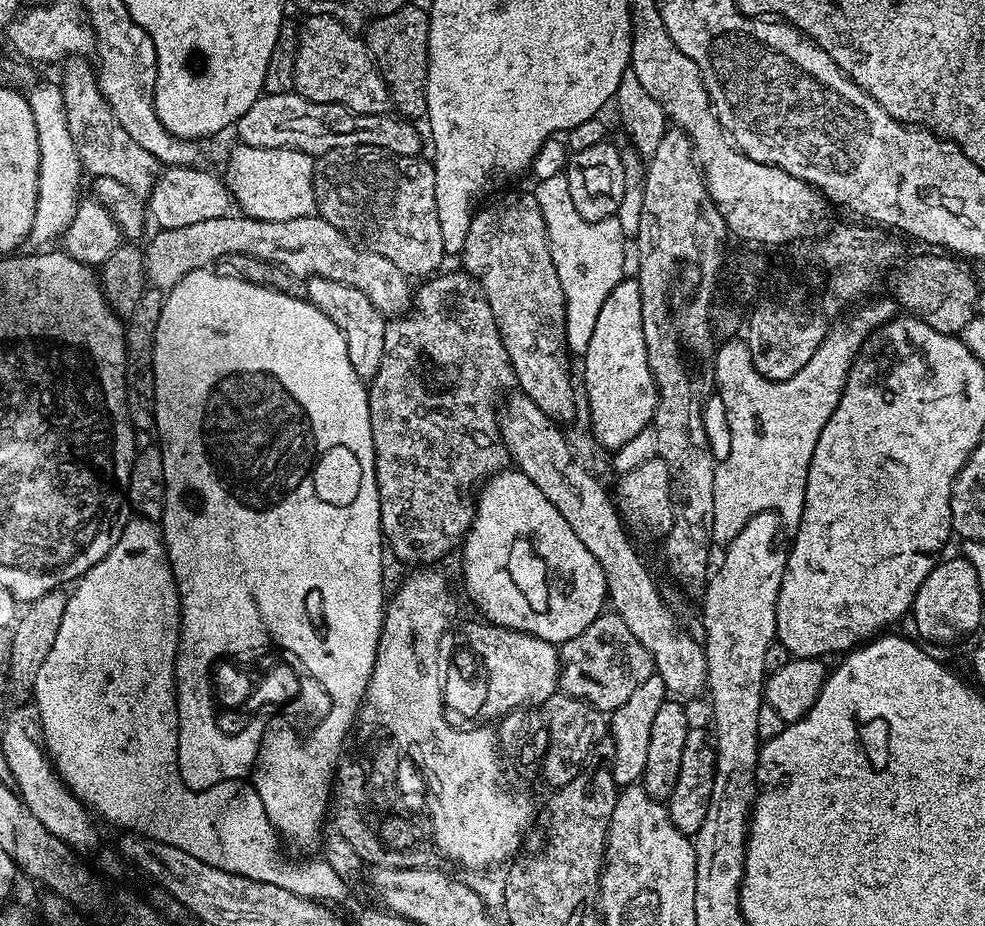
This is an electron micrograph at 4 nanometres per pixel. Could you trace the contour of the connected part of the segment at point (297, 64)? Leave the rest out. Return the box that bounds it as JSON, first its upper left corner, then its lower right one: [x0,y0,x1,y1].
[294,14,389,116]

